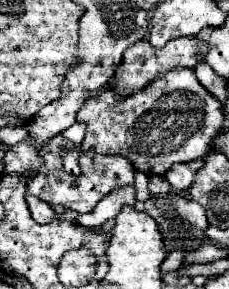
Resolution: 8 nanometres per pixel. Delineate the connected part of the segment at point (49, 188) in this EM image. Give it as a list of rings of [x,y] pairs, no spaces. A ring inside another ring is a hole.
[[[63,135],[55,137],[47,147],[43,147],[43,171],[39,171],[39,175],[35,175],[35,179],[29,179],[27,183],[27,193],[43,199],[47,203],[55,203],[55,205],[63,205],[65,209],[77,211],[77,213],[91,213],[95,209],[95,205],[109,195],[113,189],[119,189],[123,185],[133,185],[135,183],[135,171],[131,167],[131,163],[127,163],[125,157],[121,155],[99,155],[95,151],[89,151],[87,155],[81,153],[79,163],[83,169],[83,175],[75,177],[63,171],[63,155],[67,151],[73,149],[71,141],[65,141]]]

